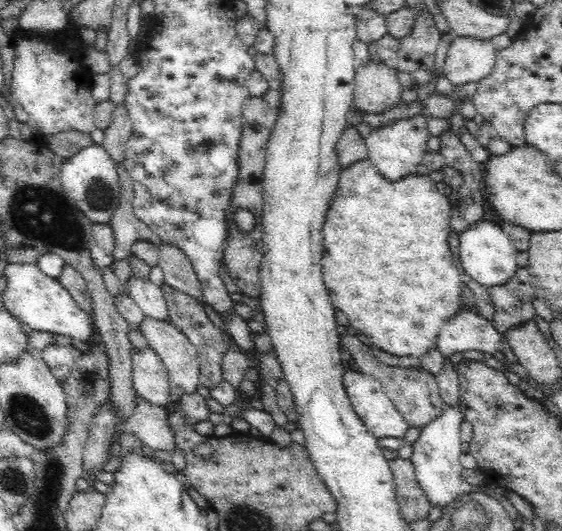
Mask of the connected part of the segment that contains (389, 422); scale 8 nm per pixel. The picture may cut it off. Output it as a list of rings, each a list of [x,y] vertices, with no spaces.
[[[347,370],[344,375],[348,397],[363,425],[378,439],[403,439],[410,425],[383,393],[370,373]]]

